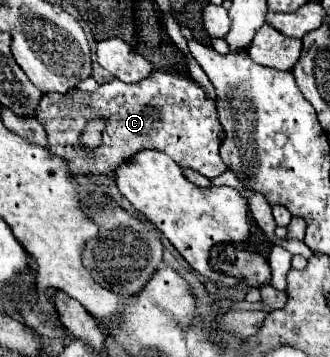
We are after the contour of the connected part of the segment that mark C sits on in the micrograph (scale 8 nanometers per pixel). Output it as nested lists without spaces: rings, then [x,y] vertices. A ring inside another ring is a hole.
[[[152,72],[144,82],[124,84],[114,78],[94,92],[72,88],[66,94],[44,94],[36,118],[48,134],[50,150],[70,162],[72,174],[110,174],[140,150],[164,152],[180,168],[192,168],[206,178],[216,178],[228,170],[218,156],[220,122],[216,106],[206,100],[204,90],[194,80],[180,74]],[[92,120],[104,120],[106,126],[102,144],[88,152],[80,136]]]

